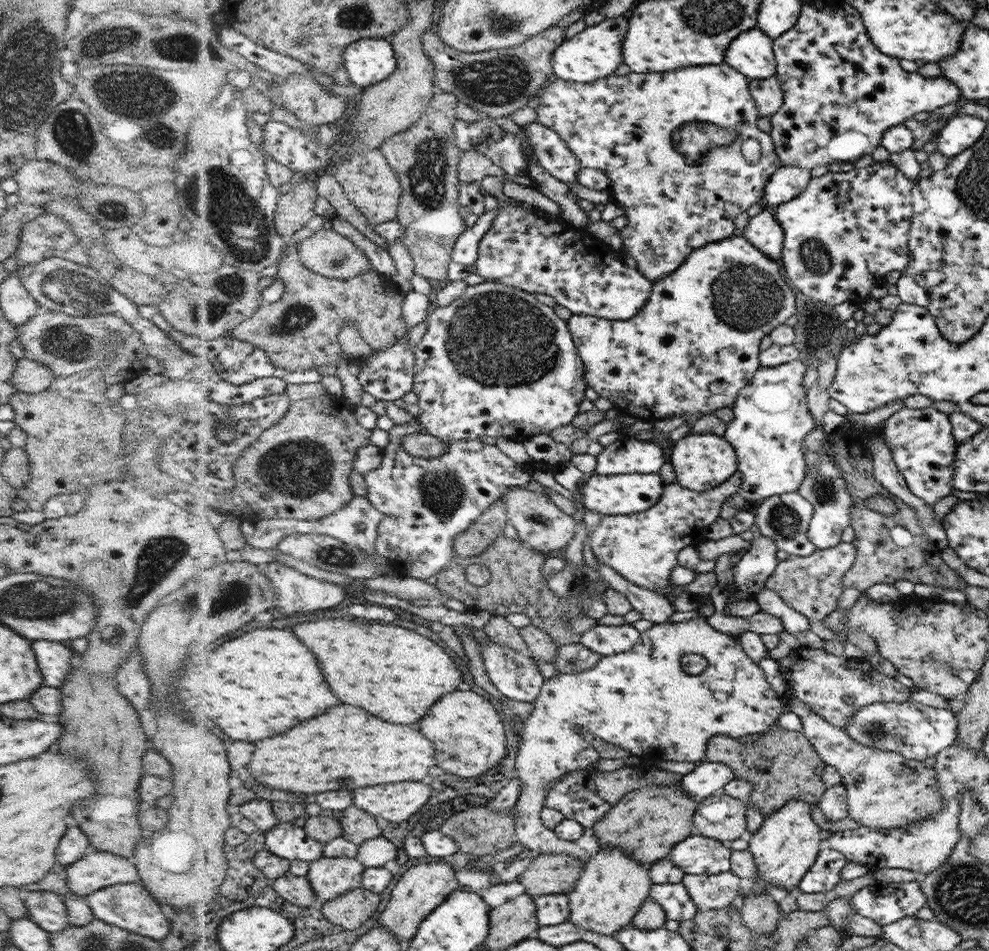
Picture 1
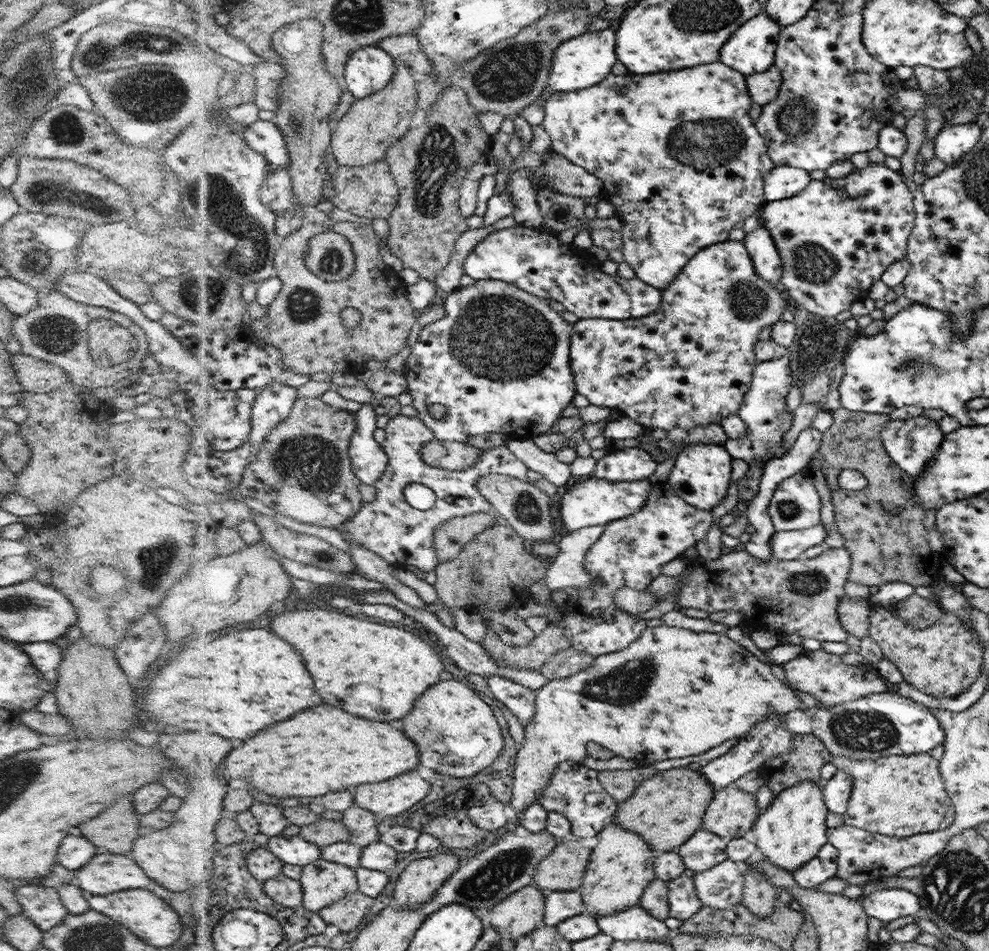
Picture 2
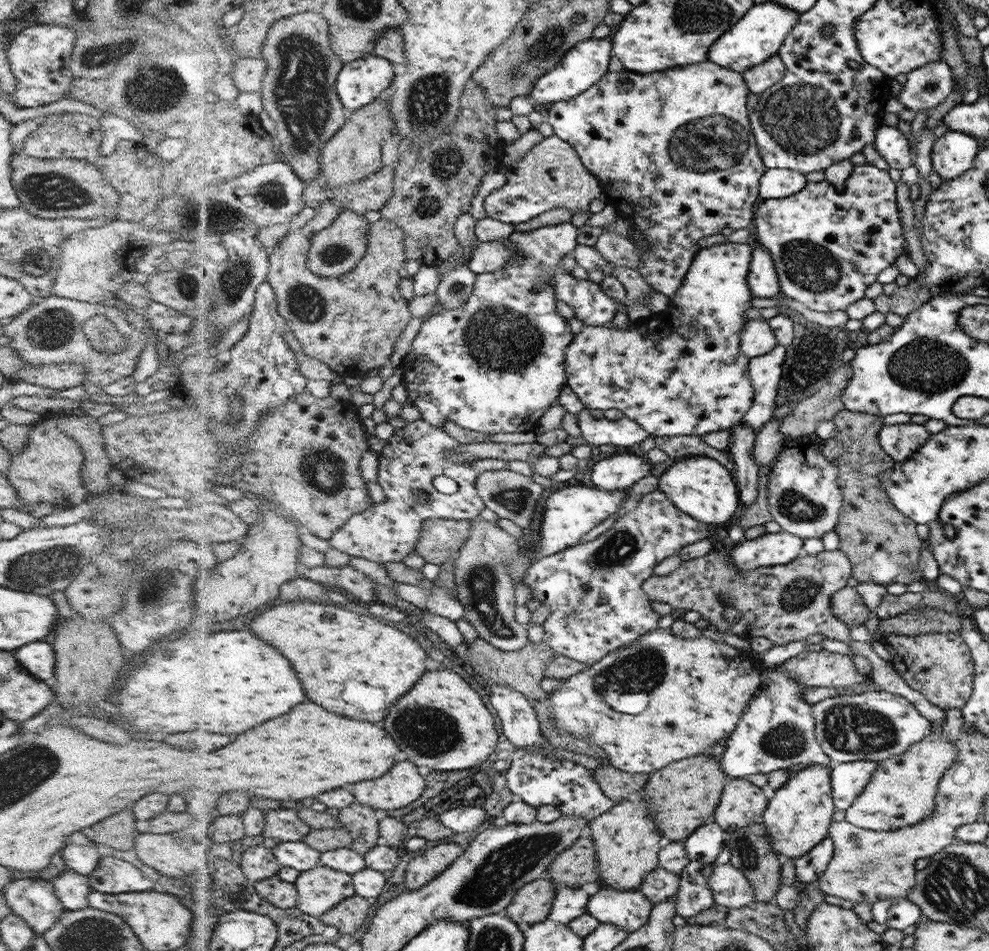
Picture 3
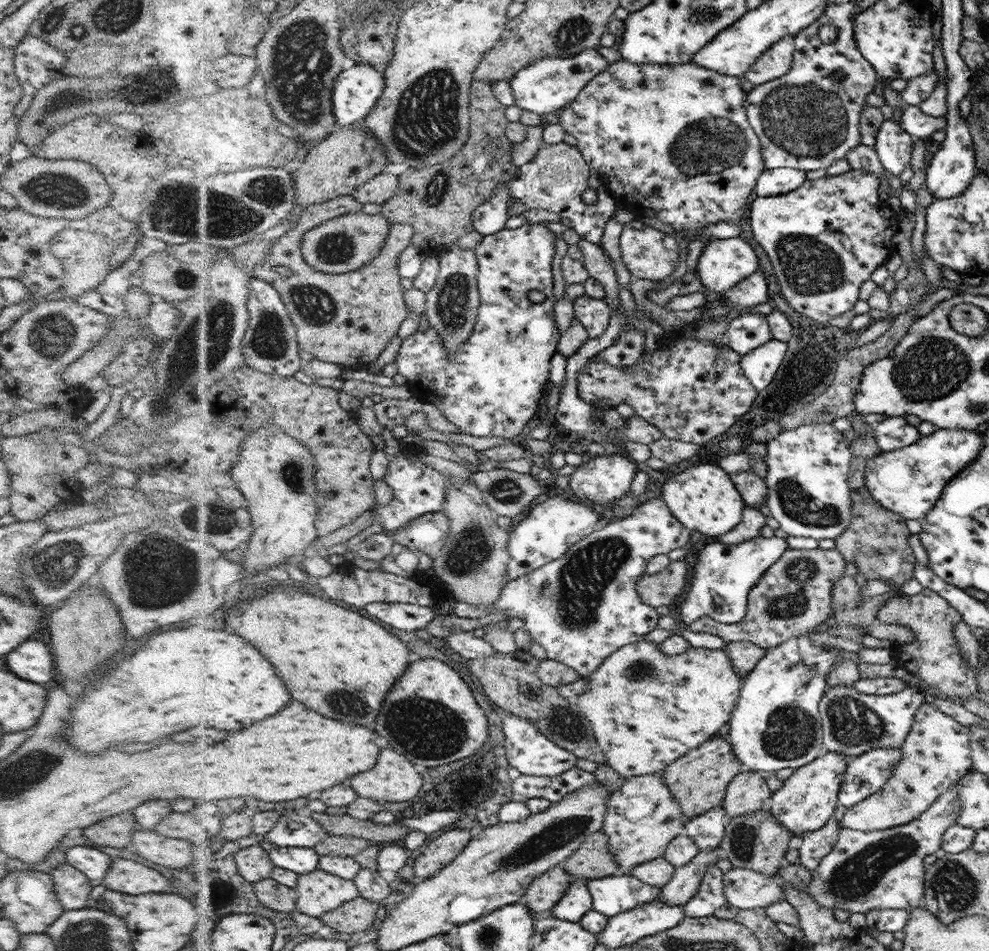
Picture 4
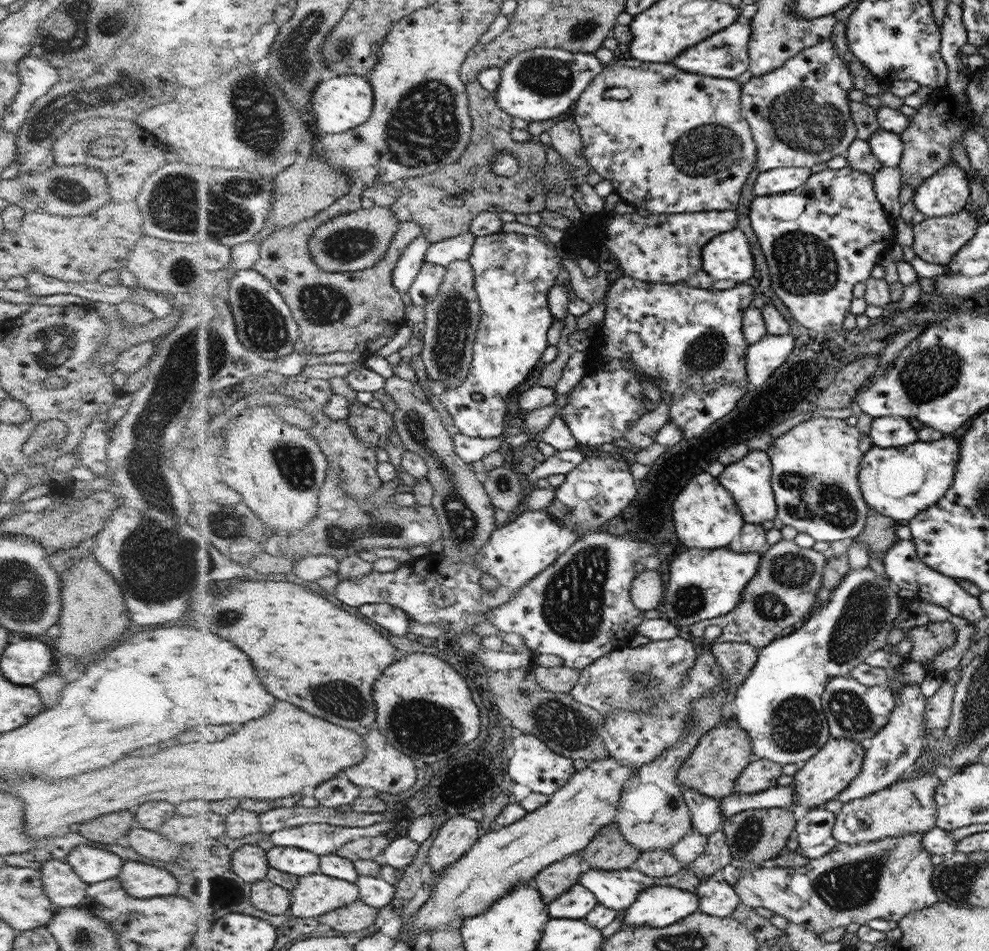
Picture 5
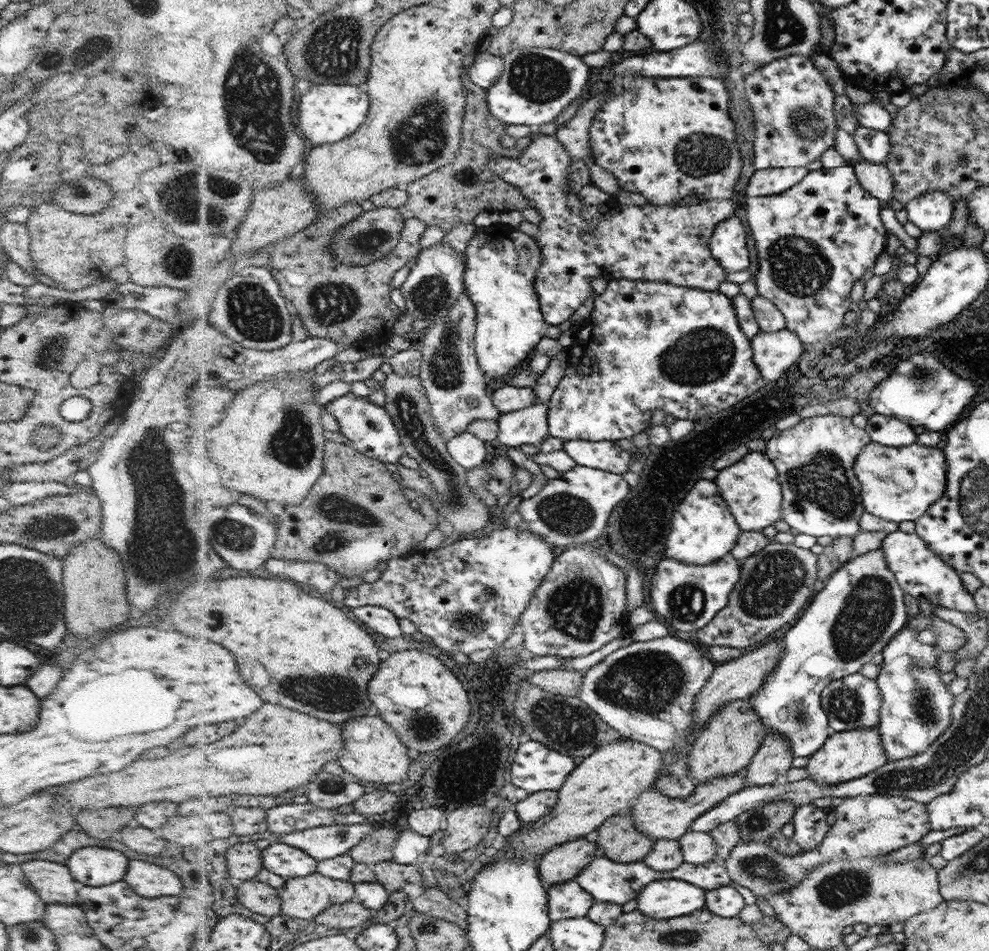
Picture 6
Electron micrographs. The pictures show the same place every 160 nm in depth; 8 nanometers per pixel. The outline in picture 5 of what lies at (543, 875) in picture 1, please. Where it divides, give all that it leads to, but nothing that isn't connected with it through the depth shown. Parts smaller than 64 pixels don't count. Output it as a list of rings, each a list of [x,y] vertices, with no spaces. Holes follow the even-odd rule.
[[[617,824],[603,826],[601,832],[582,850],[582,862],[592,870],[624,870],[640,857],[640,851],[623,837]]]

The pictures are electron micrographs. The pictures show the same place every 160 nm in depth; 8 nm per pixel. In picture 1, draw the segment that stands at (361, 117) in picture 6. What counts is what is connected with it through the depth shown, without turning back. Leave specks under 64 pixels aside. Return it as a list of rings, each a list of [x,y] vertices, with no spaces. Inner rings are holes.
[[[363,39],[346,49],[344,66],[357,86],[373,87],[397,72],[399,56],[388,40]]]

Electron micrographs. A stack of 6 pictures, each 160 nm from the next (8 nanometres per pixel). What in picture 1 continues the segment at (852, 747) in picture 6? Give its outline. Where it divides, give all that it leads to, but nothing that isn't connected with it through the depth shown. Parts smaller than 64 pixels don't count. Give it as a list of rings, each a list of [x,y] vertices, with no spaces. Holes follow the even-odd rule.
[[[790,800],[788,804],[764,818],[760,828],[748,837],[748,852],[752,854],[759,872],[755,887],[750,891],[760,891],[766,888],[765,885],[769,885],[790,892],[797,888],[802,877],[813,868],[825,842],[822,829],[812,819],[810,805],[802,800]]]

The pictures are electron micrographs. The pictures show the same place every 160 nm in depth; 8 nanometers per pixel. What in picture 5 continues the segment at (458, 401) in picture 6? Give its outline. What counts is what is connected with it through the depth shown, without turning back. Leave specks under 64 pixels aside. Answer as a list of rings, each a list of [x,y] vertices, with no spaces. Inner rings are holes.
[[[455,261],[447,266],[447,278],[444,282],[438,299],[426,308],[426,320],[420,328],[425,340],[422,357],[430,379],[444,383],[447,388],[456,388],[464,383],[470,373],[473,342],[481,309],[474,288],[474,272],[468,261]]]

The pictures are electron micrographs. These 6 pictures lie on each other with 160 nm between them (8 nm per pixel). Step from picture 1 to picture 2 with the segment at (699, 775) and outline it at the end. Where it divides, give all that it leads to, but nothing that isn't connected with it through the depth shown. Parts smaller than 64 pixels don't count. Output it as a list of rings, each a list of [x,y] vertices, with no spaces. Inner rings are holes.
[[[776,714],[776,716],[768,716],[766,720],[762,720],[758,726],[754,726],[754,730],[750,730],[748,734],[742,737],[742,740],[734,748],[730,748],[726,754],[722,754],[719,758],[702,766],[700,769],[702,776],[717,791],[735,784],[736,780],[748,772],[760,770],[760,767],[766,765],[766,761],[790,753],[792,751],[792,739],[795,735],[784,730],[784,726],[782,726],[784,719],[786,719],[786,715],[778,716]]]

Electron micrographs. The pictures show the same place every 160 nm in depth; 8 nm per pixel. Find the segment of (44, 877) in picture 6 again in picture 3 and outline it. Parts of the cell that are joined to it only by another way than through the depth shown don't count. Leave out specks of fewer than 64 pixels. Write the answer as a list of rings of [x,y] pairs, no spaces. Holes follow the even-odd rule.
[[[66,870],[54,882],[56,894],[68,910],[82,910],[89,906],[88,895],[92,890],[86,876]]]

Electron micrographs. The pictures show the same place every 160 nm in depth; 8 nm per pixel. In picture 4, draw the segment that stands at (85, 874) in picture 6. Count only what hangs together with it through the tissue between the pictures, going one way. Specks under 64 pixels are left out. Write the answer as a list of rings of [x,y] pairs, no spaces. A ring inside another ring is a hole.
[[[72,846],[65,853],[66,862],[86,874],[90,880],[102,880],[110,866],[110,856],[94,847]]]

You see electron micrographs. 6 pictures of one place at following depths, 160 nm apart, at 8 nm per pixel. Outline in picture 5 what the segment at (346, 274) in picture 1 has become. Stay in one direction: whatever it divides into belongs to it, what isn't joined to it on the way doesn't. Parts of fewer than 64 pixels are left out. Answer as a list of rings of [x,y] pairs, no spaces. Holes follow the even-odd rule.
[[[378,204],[372,208],[362,207],[350,214],[338,216],[323,224],[310,238],[310,252],[314,262],[318,266],[322,266],[322,270],[326,272],[346,273],[372,269],[384,260],[384,257],[390,251],[390,246],[396,243],[396,236],[400,231],[401,223],[402,221],[398,218],[398,215],[389,207]]]

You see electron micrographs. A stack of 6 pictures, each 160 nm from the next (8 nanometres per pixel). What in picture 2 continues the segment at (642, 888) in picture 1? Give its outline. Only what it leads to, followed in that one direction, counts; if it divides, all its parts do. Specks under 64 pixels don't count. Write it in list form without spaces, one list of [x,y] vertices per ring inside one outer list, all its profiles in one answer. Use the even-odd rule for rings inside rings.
[[[613,821],[607,824],[597,834],[597,845],[591,852],[585,878],[577,889],[586,906],[585,914],[596,918],[638,905],[650,882],[657,878],[656,855],[642,835]]]

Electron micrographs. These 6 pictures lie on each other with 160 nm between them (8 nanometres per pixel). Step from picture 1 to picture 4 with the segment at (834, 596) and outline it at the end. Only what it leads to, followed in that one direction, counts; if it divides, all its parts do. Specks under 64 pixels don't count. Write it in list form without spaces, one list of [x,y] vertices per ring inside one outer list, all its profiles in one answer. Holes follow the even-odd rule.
[[[788,549],[766,570],[748,596],[748,614],[737,623],[724,624],[709,616],[701,616],[689,624],[692,632],[707,632],[727,642],[750,641],[764,649],[774,648],[791,638],[816,634],[832,623],[833,584],[844,575],[844,555],[832,549]],[[672,561],[666,569],[652,574],[644,574],[637,582],[637,591],[641,601],[654,608],[664,606],[675,595],[684,592],[689,585],[691,568],[684,561]]]

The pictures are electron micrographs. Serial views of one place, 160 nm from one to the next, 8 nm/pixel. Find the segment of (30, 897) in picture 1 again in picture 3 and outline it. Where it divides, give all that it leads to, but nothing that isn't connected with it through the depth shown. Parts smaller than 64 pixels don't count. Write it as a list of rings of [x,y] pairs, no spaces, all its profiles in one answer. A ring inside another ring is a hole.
[[[22,878],[11,880],[3,890],[7,905],[32,929],[36,935],[44,934],[61,917],[65,911],[63,902],[58,898],[55,886],[46,880],[30,880]]]

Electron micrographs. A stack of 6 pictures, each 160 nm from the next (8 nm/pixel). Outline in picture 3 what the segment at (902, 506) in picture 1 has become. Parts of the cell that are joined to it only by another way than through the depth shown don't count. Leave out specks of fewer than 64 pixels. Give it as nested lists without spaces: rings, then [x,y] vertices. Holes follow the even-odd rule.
[[[844,409],[838,411],[833,421],[837,426],[837,435],[834,438],[840,441],[844,449],[840,459],[837,460],[840,468],[839,486],[842,488],[843,508],[835,531],[839,534],[839,549],[848,555],[854,566],[852,576],[859,583],[908,585],[918,580],[926,583],[926,566],[922,564],[922,546],[926,546],[926,542],[922,539],[922,534],[918,534],[918,522],[902,515],[902,512],[889,499],[889,495],[885,493],[884,487],[881,486],[884,476],[896,466],[896,460],[887,455],[880,445],[880,430],[884,426],[883,417]]]

